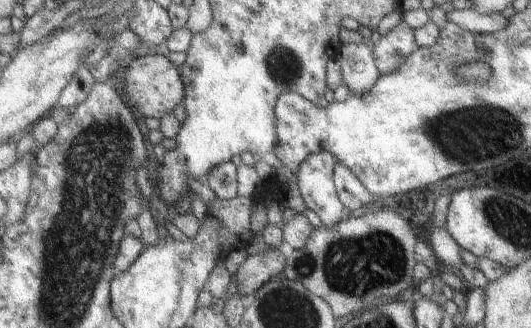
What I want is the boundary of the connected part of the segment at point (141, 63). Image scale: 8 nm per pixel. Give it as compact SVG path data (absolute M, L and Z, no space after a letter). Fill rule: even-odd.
M167 52L139 56L121 75L126 82L122 90L125 91L129 103L145 117L163 119L165 115L171 114L171 109L179 105L181 99L184 98L184 80L182 75L179 75L179 71L169 63Z

